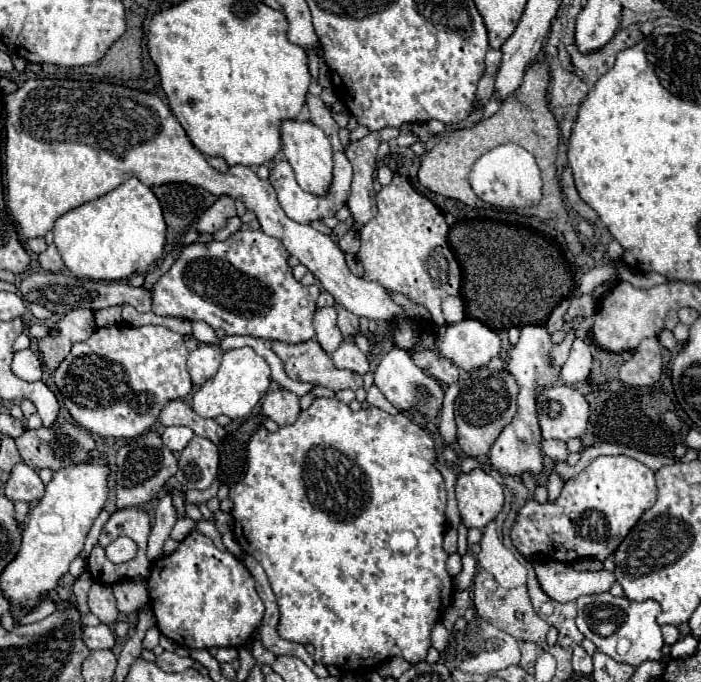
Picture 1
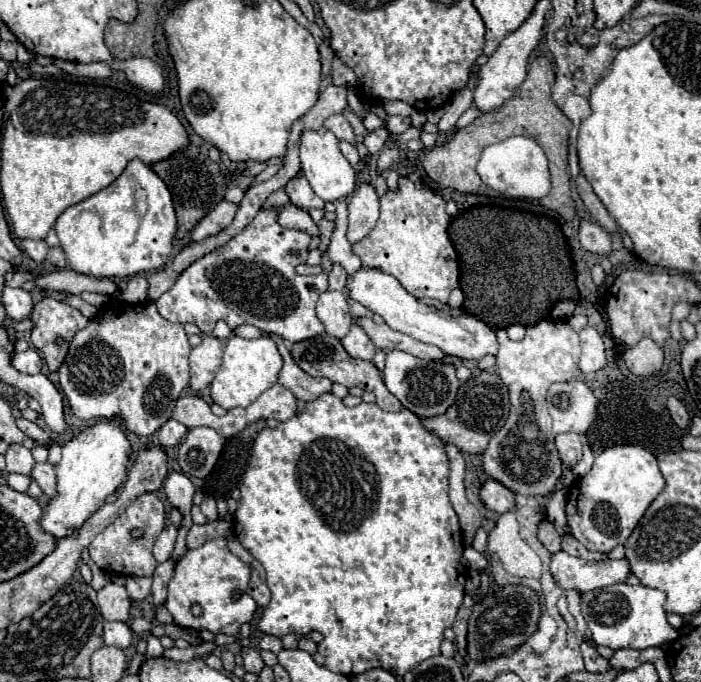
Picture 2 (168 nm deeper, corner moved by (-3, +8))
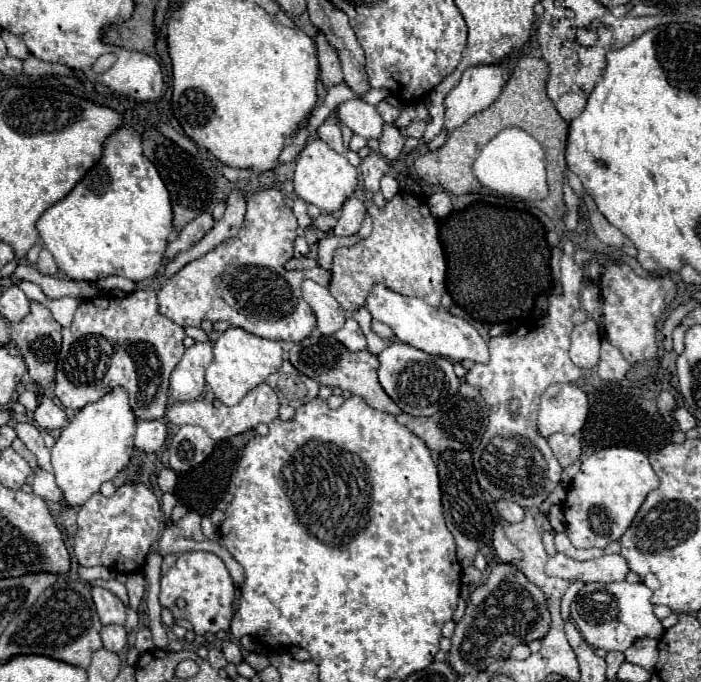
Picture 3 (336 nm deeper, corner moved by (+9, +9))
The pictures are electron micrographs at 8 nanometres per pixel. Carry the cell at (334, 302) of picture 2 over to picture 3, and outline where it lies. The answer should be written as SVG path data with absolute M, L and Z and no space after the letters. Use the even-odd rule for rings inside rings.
M310 279L302 283L302 297L312 307L318 319L318 331L324 335L334 335L346 321L344 309L340 303L330 295L328 287L322 287Z

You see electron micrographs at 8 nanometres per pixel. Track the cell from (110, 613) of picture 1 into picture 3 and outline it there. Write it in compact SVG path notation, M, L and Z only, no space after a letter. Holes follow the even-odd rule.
M94 587L92 589L92 601L94 601L96 613L98 613L102 625L110 625L110 623L124 625L126 609L124 609L122 601L114 593L110 593L104 587Z

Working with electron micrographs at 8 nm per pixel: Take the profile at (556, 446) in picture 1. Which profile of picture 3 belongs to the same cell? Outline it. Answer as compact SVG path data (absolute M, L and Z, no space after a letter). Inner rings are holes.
M554 433L548 437L548 445L552 449L552 453L556 455L556 459L560 461L562 467L572 465L576 459L582 457L582 447L580 447L580 439L574 435L564 435L564 433Z

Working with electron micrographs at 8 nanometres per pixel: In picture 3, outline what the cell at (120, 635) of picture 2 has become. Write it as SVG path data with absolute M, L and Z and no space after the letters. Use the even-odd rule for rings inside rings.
M104 625L100 631L102 643L108 651L122 651L126 647L126 629L122 625Z

